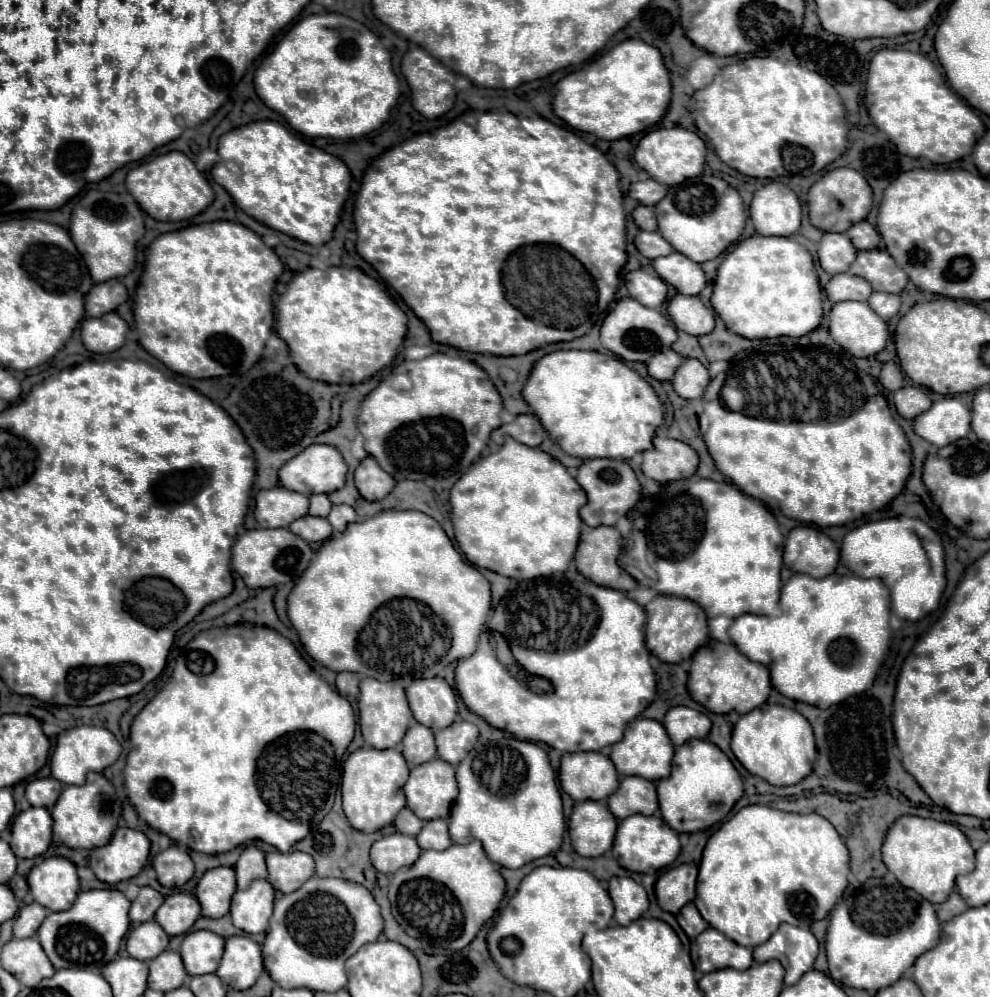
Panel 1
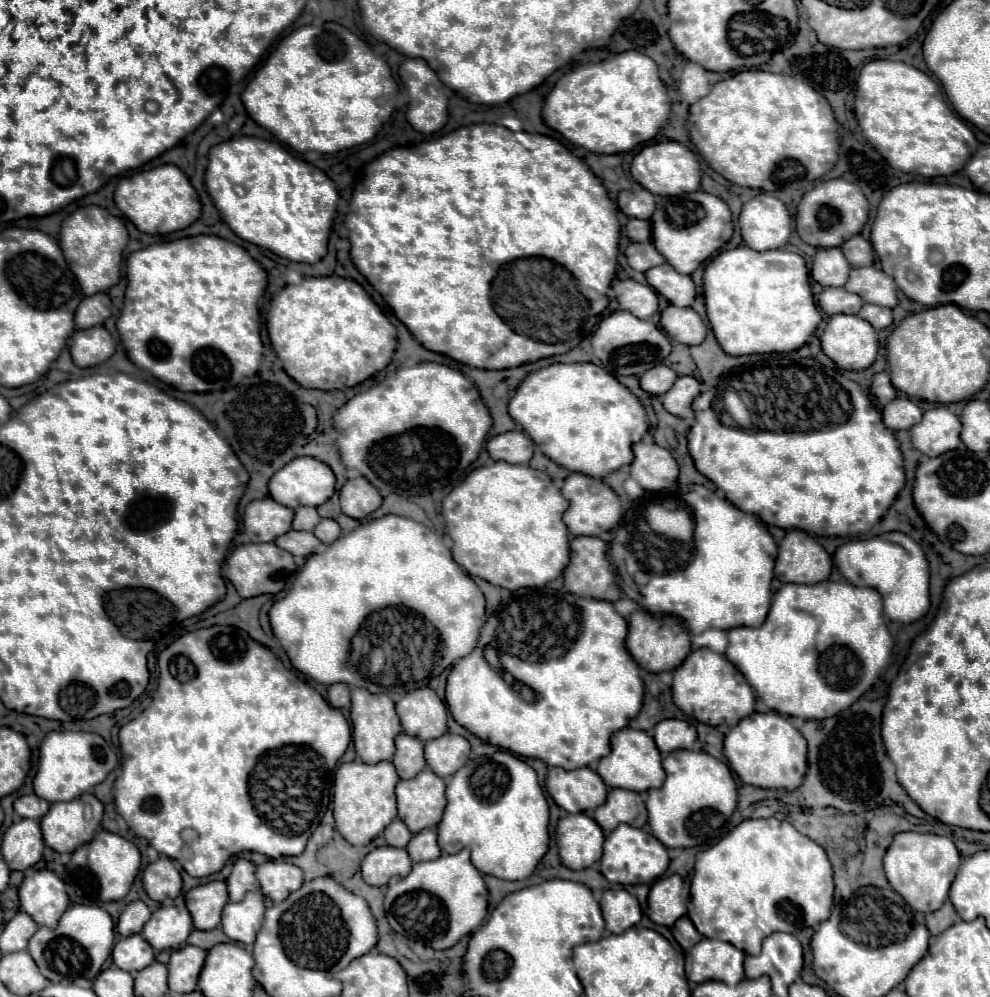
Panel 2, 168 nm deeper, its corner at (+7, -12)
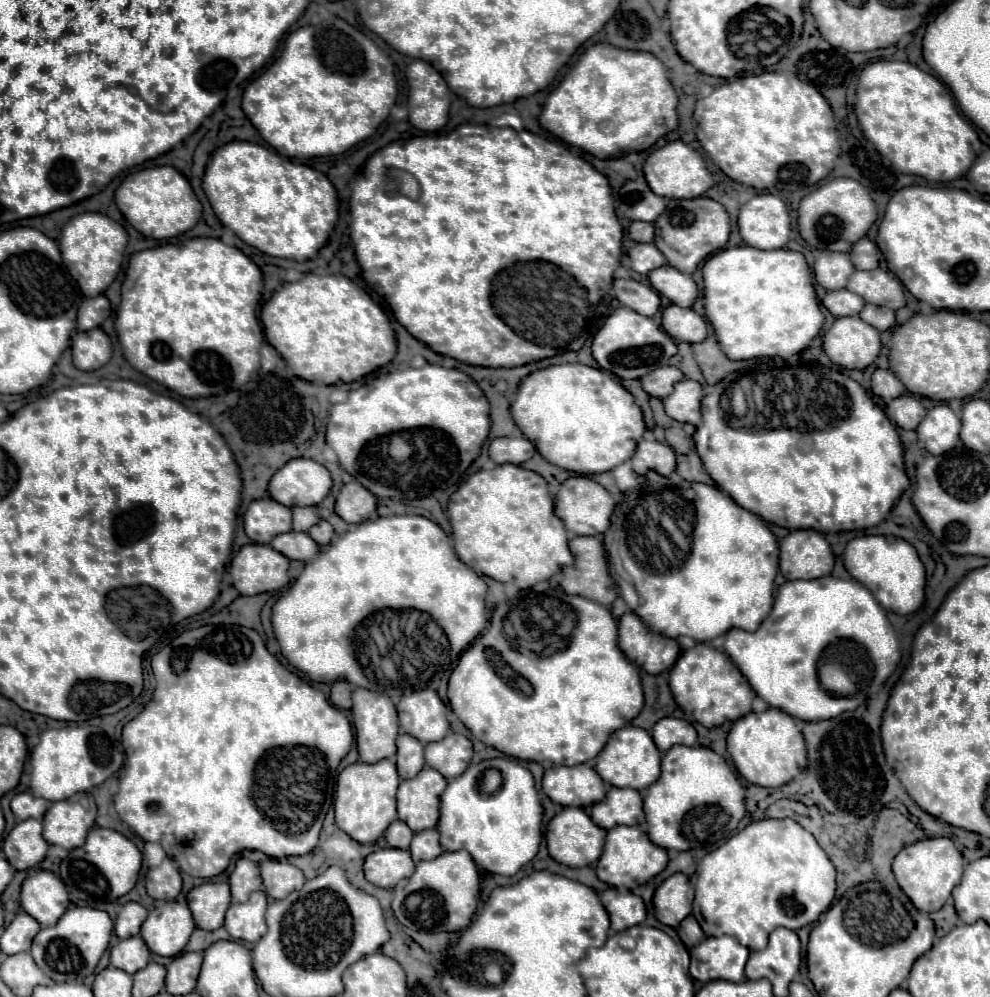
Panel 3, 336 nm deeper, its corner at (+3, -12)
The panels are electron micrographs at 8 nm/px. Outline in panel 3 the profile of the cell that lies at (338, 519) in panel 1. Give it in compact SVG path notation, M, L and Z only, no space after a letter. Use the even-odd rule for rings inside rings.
M320 521L320 523L316 523L310 531L308 531L308 535L318 543L318 545L328 545L330 541L332 541L332 537L334 537L334 529L332 529L332 525L328 523L328 521Z

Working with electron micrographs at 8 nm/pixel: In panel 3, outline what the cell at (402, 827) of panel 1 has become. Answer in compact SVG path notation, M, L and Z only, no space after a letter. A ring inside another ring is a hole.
M392 821L386 829L386 841L390 847L396 847L396 849L408 849L412 837L414 837L414 831L410 831L410 827L402 821Z

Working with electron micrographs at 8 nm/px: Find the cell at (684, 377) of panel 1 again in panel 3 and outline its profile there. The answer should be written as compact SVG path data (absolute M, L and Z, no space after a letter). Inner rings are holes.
M682 379L680 383L674 385L672 395L668 395L664 399L666 415L676 419L676 421L682 421L682 423L700 425L700 421L702 421L702 415L700 415L702 397L704 397L704 393L702 393L702 385L698 381Z

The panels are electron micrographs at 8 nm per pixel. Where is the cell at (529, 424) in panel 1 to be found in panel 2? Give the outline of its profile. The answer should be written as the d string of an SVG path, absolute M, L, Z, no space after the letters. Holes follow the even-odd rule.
M506 431L494 435L486 449L494 461L506 463L528 463L534 455L534 443L524 431Z

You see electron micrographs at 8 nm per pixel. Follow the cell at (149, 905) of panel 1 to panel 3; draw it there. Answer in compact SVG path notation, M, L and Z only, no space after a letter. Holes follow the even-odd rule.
M126 903L122 907L122 911L118 913L118 917L116 917L116 927L114 927L116 935L120 939L138 935L140 933L140 925L144 923L146 915L148 915L148 911L142 905L138 905L138 903Z

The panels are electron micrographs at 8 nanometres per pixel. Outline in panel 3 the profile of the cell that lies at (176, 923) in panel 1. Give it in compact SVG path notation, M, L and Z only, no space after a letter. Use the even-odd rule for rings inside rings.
M164 901L148 913L140 935L152 953L176 957L186 947L194 929L196 923L186 905L180 905L178 901Z

